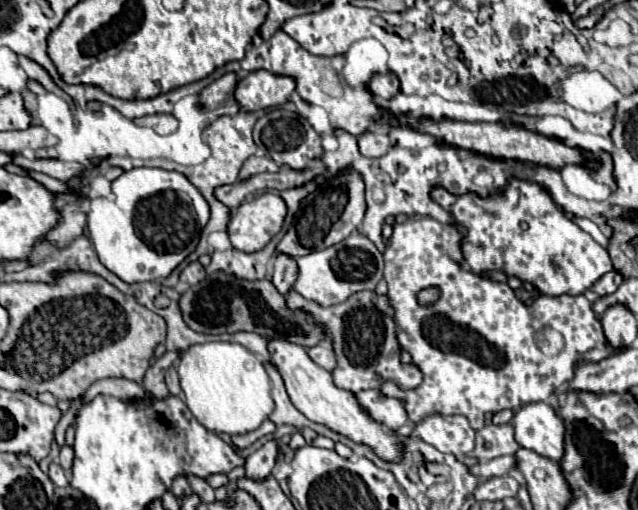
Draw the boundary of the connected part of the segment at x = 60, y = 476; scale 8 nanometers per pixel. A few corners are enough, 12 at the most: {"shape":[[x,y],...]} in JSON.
{"shape":[[58,464],[50,466],[48,476],[60,488],[68,486]]}

